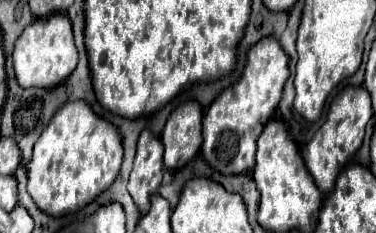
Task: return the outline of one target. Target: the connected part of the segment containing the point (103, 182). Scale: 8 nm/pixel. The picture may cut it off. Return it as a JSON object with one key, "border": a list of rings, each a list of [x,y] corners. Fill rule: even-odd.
{"border":[[[72,101],[56,111],[56,115],[50,119],[50,123],[46,125],[40,139],[34,145],[34,157],[28,163],[28,193],[40,211],[52,217],[60,217],[86,207],[102,191],[106,191],[114,183],[120,165],[122,165],[122,137],[118,129],[110,121],[98,117],[84,101]]]}

